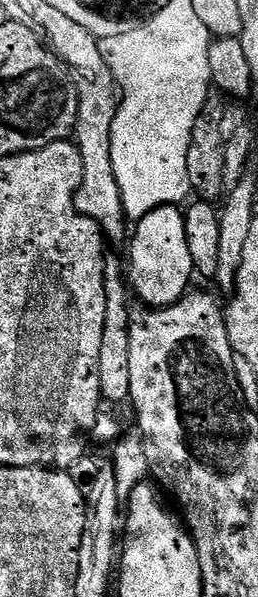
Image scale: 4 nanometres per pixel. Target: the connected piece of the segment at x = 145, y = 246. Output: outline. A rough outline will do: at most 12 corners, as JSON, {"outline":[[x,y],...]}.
{"outline":[[162,205],[129,237],[130,288],[164,309],[196,274],[184,210]]}

